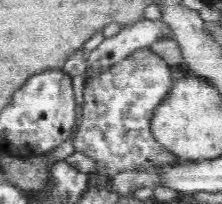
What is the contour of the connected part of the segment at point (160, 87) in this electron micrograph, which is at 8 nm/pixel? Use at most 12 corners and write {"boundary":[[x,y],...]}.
{"boundary":[[149,48],[87,77],[75,151],[114,177],[180,163],[155,140],[173,85]]}

